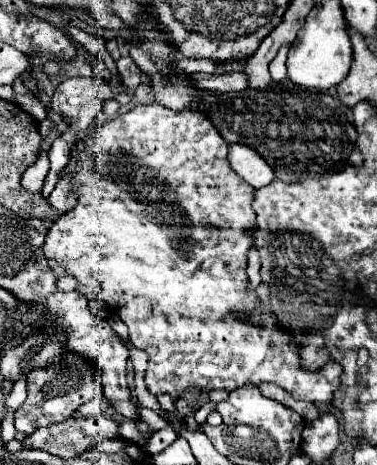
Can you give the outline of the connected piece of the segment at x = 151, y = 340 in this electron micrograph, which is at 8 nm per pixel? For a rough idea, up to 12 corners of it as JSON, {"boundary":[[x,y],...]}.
{"boundary":[[204,113],[78,139],[42,247],[150,357],[146,387],[264,381],[340,365],[254,307],[254,187]]}

